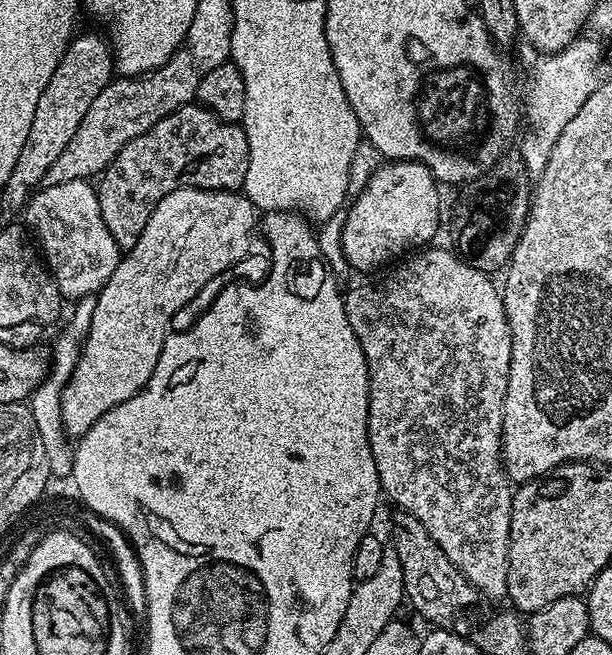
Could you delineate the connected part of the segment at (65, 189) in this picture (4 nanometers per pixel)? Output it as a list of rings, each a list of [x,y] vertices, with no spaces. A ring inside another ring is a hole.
[[[88,180],[48,184],[31,193],[22,211],[27,231],[34,237],[48,271],[56,279],[61,297],[68,302],[99,292],[110,274],[114,274],[122,255],[114,238],[110,238],[110,230],[106,230],[106,222],[102,222],[96,188],[90,185]]]

